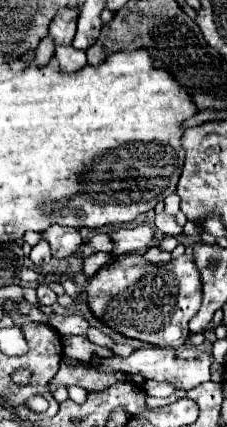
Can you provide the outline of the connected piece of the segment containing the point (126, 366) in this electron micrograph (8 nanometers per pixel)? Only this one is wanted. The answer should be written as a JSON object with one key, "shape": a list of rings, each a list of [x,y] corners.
{"shape":[[[141,348],[135,350],[131,356],[121,358],[121,356],[109,356],[109,358],[97,358],[97,366],[103,372],[123,372],[123,374],[141,374],[147,380],[157,380],[157,382],[169,382],[179,390],[189,390],[195,388],[203,382],[209,380],[209,366],[211,362],[207,360],[207,354],[197,350],[197,348]]]}

